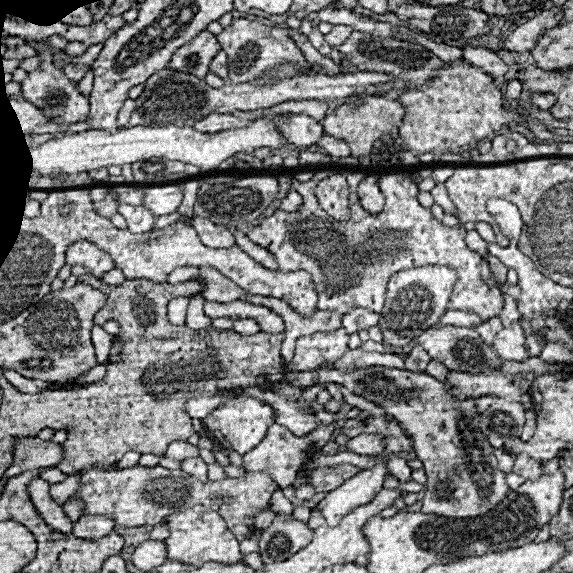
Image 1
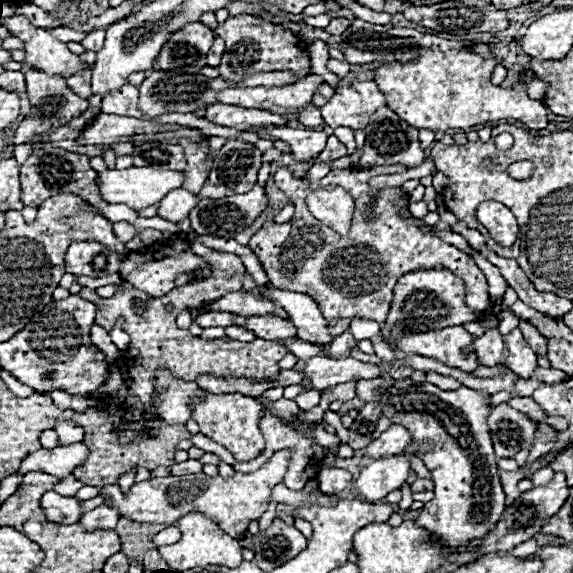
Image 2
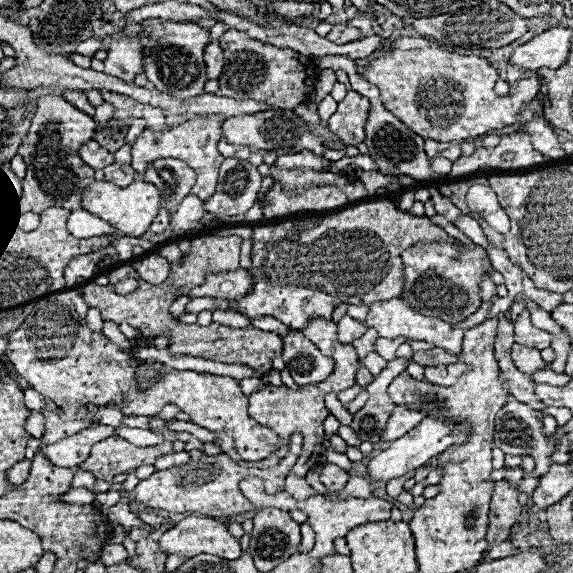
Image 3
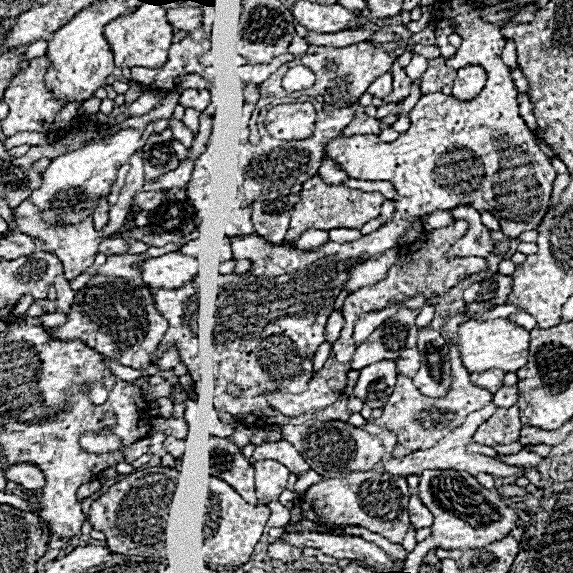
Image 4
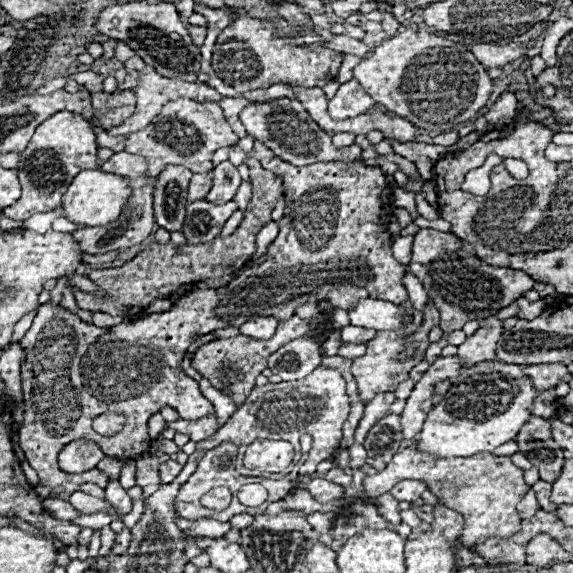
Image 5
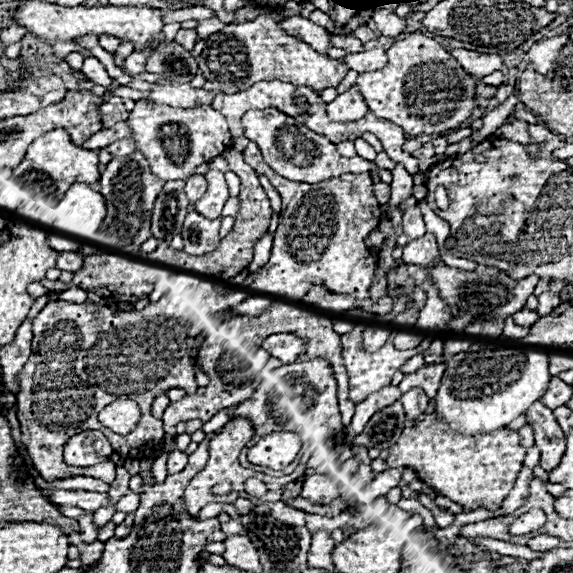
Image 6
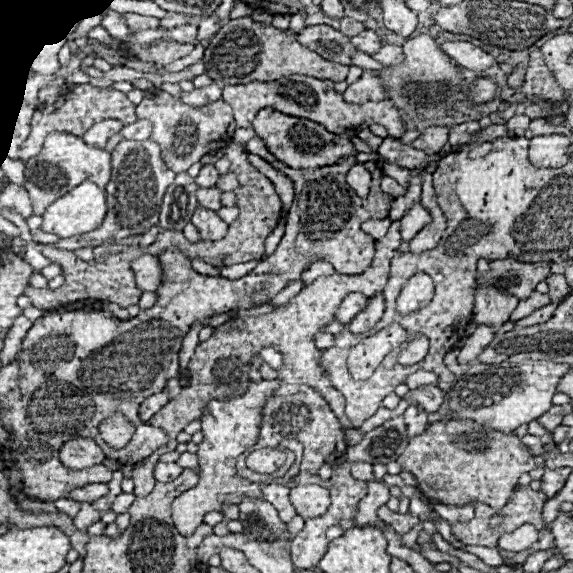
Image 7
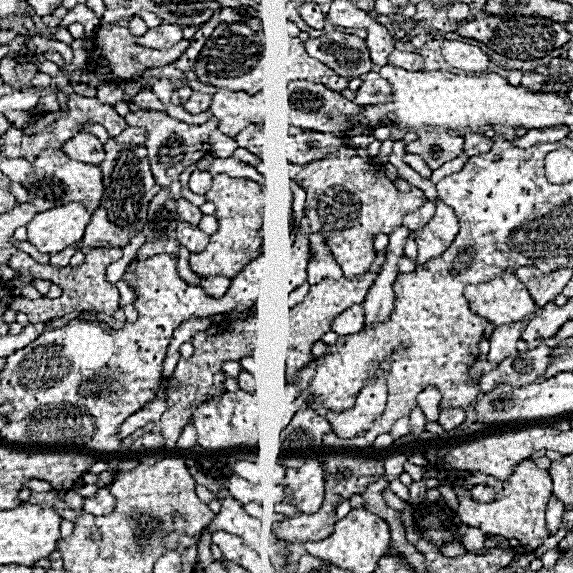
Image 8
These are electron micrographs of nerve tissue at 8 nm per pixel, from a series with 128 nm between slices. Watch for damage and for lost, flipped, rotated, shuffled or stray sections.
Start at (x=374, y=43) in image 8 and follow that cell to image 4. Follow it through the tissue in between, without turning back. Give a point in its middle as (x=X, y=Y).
(x=282, y=550)

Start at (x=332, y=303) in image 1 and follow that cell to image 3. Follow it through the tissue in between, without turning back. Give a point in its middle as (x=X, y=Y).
(x=307, y=257)

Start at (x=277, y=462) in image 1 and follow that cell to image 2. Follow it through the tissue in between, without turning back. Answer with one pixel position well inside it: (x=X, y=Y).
(x=307, y=458)

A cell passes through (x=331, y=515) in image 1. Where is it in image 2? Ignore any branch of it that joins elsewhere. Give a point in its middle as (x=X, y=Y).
(x=382, y=476)

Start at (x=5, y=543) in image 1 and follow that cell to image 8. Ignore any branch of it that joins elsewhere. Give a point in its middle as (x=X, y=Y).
(x=29, y=532)

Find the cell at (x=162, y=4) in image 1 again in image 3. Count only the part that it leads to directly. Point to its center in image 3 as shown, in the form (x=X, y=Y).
(x=126, y=59)

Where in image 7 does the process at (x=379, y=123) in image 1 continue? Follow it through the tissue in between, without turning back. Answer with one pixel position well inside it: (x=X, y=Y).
(x=368, y=88)

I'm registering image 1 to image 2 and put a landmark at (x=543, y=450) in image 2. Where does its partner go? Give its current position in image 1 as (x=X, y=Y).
(x=543, y=445)

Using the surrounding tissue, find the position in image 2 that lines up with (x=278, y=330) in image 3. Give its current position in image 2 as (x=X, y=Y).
(x=281, y=342)

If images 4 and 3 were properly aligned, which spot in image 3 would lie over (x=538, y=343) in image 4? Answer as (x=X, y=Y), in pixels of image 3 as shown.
(x=64, y=201)

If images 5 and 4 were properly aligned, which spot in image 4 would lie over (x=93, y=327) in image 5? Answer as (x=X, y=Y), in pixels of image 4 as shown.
(x=483, y=213)

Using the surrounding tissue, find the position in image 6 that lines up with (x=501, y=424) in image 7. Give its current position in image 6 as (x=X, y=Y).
(x=501, y=406)

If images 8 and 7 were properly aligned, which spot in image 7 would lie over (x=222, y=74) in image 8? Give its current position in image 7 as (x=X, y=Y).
(x=235, y=68)

